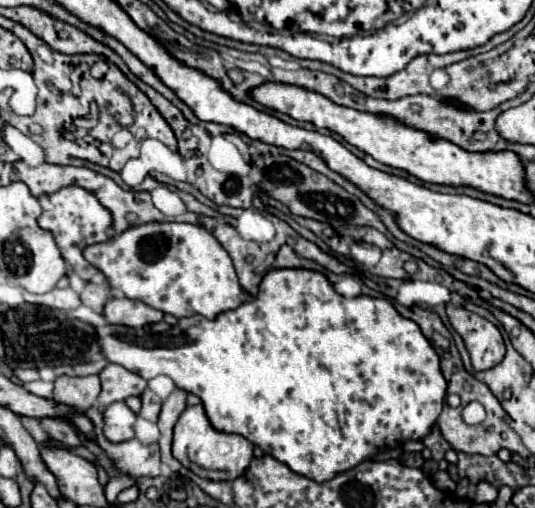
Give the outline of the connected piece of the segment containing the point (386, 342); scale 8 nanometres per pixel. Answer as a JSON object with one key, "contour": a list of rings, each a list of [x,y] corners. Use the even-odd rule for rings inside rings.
{"contour":[[[281,268],[281,270],[269,270],[265,278],[259,284],[259,294],[241,304],[235,310],[225,310],[221,312],[215,320],[209,320],[205,316],[191,316],[191,318],[181,318],[177,326],[173,326],[165,334],[155,334],[149,330],[135,330],[129,326],[101,326],[97,328],[97,336],[101,338],[103,346],[103,356],[109,362],[121,364],[127,370],[141,374],[145,380],[151,380],[159,374],[169,376],[177,388],[191,392],[201,398],[203,408],[207,412],[207,418],[211,426],[219,432],[233,432],[245,436],[249,442],[259,446],[265,454],[277,458],[279,462],[287,464],[293,472],[313,478],[315,482],[325,482],[329,478],[335,478],[337,474],[351,470],[353,466],[361,464],[363,460],[369,460],[377,456],[379,452],[385,452],[387,448],[393,448],[395,444],[403,440],[421,440],[431,432],[431,426],[437,422],[443,402],[445,402],[445,388],[447,382],[441,374],[439,368],[439,354],[435,352],[433,344],[421,334],[419,326],[403,318],[393,304],[386,298],[375,298],[367,295],[360,295],[357,298],[345,298],[335,292],[331,282],[315,270],[305,270],[305,268]]]}

